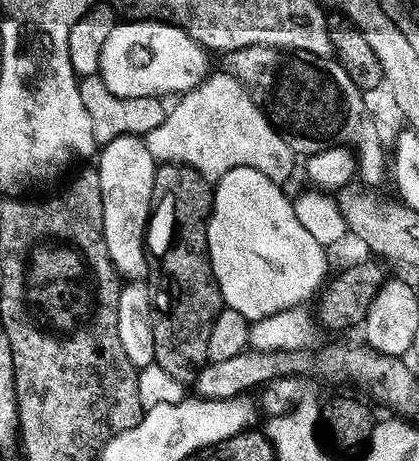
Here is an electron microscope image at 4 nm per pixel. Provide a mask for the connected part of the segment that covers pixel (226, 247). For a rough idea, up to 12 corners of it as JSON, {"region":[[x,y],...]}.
{"region":[[258,169],[217,178],[208,255],[253,323],[322,289],[327,250]]}

